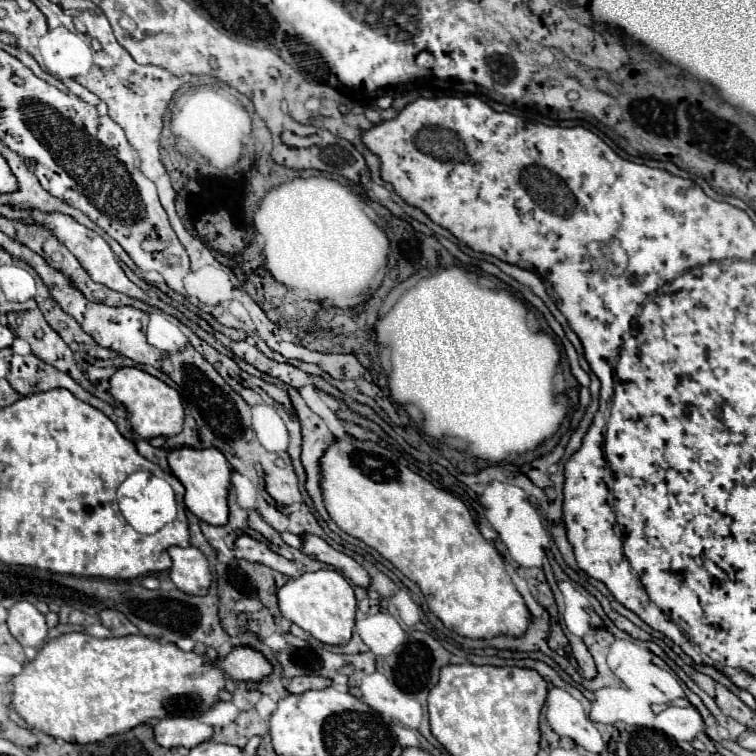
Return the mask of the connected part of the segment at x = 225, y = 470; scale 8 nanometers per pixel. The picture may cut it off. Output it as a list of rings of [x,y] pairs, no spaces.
[[[180,447],[168,455],[170,471],[186,487],[184,503],[200,519],[210,525],[224,525],[228,521],[228,487],[230,487],[230,465],[218,449],[192,449]]]

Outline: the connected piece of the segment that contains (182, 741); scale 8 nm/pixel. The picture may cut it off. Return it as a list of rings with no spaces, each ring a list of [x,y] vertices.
[[[166,717],[154,723],[152,731],[158,745],[166,749],[172,749],[172,747],[192,749],[198,743],[208,741],[214,733],[210,725],[204,725],[194,717]]]

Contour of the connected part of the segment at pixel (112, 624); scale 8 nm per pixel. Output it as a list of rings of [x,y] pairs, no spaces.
[[[104,609],[100,613],[100,621],[104,627],[108,627],[112,631],[114,637],[124,637],[124,635],[134,635],[134,633],[140,633],[130,621],[128,617],[122,613],[122,611],[116,611],[116,609]]]

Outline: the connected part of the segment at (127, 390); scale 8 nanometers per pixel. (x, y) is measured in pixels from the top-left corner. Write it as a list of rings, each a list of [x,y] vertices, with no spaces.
[[[122,367],[112,375],[110,385],[112,385],[110,393],[114,395],[114,399],[118,403],[122,403],[126,407],[128,421],[140,437],[144,437],[144,439],[152,439],[152,437],[160,437],[160,435],[172,437],[182,431],[184,407],[182,407],[180,393],[174,387],[166,385],[162,379],[146,373],[140,367]]]

